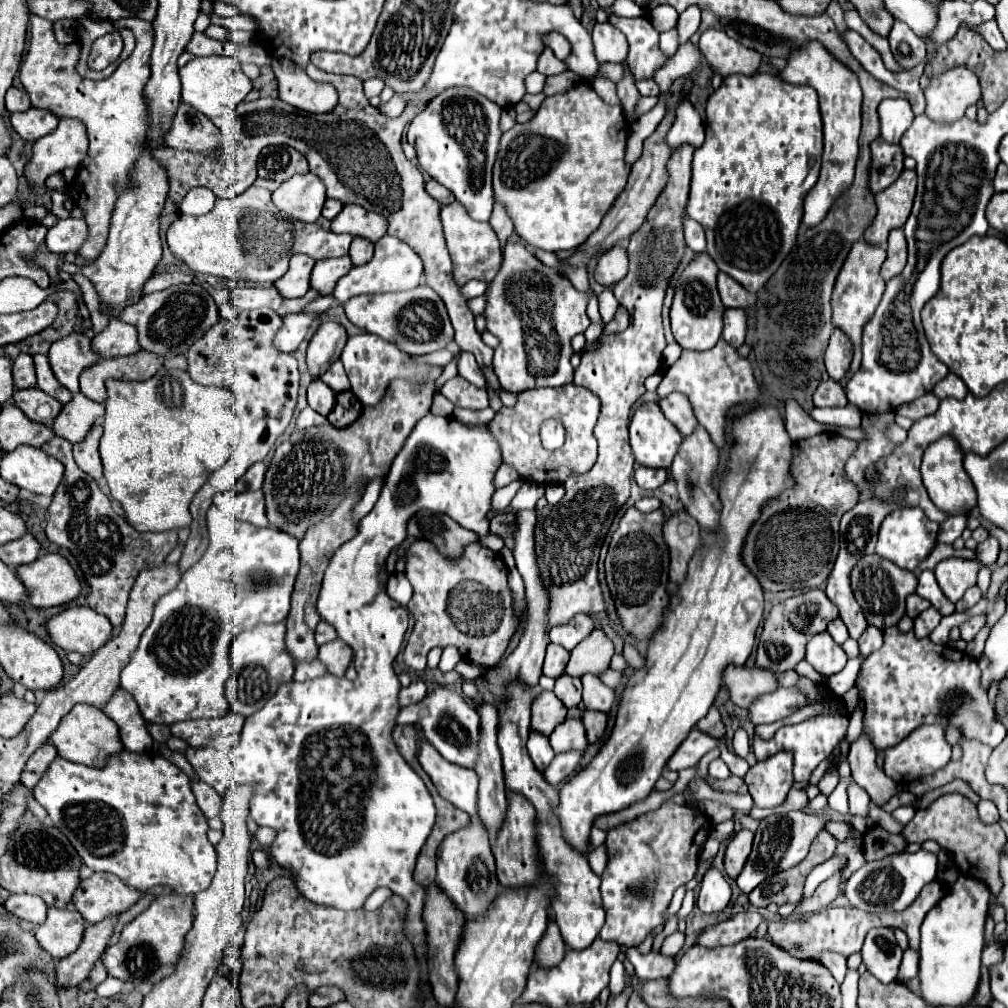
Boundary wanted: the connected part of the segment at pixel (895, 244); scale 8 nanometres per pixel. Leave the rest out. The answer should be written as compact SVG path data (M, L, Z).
M894 229L888 237L888 257L880 269L880 275L884 281L890 281L896 277L906 265L906 239L902 229Z

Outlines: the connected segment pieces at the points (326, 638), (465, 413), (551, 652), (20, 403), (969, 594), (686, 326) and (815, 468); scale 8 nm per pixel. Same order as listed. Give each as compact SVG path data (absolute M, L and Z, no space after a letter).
M322 621L322 623L318 625L318 629L316 629L316 643L318 643L318 645L330 643L330 641L334 641L336 637L338 637L338 635L336 635L336 629L334 629L330 623Z
M487 407L483 410L470 410L465 408L454 408L454 419L462 421L462 423L488 423L492 417L495 417L496 412L491 408Z
M550 643L548 651L546 651L546 661L544 661L544 675L552 677L552 679L560 677L566 669L568 657L570 657L570 653L564 647L560 647L556 643Z
M36 387L14 393L14 405L20 407L20 409L24 411L24 415L26 415L28 419L32 419L32 421L42 421L42 419L38 417L38 413L36 413L36 409L38 409L40 403L48 403L48 405L52 407L52 419L54 419L54 417L60 413L60 409L62 409L62 405L60 405L54 397L46 395L44 391L40 391L40 389L36 389Z
M974 585L964 593L964 597L956 603L956 607L958 607L958 611L966 611L966 609L974 607L980 599L982 599L982 591L978 589L978 585Z
M696 253L692 263L682 271L674 285L674 301L670 307L670 323L672 323L672 333L676 343L682 349L692 349L692 351L706 351L714 347L720 339L722 333L722 313L724 305L720 301L718 289L716 289L716 275L718 267L710 259L708 253Z
M820 433L810 439L802 439L794 445L794 459L792 459L792 475L796 479L796 487L788 489L786 493L772 499L764 509L760 519L752 525L742 559L748 563L750 571L758 577L766 591L784 591L784 589L810 589L822 587L834 567L838 555L838 525L846 511L850 511L858 503L858 489L846 477L844 465L848 457L856 451L858 443L846 439L838 433Z

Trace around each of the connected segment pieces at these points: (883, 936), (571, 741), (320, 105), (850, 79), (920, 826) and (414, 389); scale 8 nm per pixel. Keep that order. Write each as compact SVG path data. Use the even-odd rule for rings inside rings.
M870 929L864 947L862 947L862 963L866 969L882 983L896 981L898 967L902 961L902 949L894 939L892 929Z
M566 719L560 723L554 733L550 735L550 745L556 753L566 753L566 751L584 751L588 741L586 741L586 731L580 719Z
M272 59L272 69L284 103L308 113L330 113L336 107L338 95L334 87L328 83L314 83L296 63Z
M818 41L806 43L798 47L790 57L786 67L780 71L780 79L790 83L802 83L816 89L820 97L820 113L823 122L822 169L816 185L804 199L804 217L802 223L806 227L814 227L820 223L830 211L832 203L840 197L840 193L850 187L854 177L854 165L858 157L858 135L860 135L860 103L862 91L858 85L858 77L844 63L840 63L826 47Z
M948 793L948 795L938 797L930 807L918 809L916 817L904 827L902 833L906 835L908 843L924 843L928 839L936 841L942 849L946 849L952 855L962 875L986 883L992 895L996 895L1002 889L998 859L1006 843L1006 835L998 823L984 825L978 817L976 805L968 797L960 793Z
M396 379L390 383L384 399L374 407L364 407L362 415L348 427L338 429L324 423L320 427L292 431L292 435L276 447L266 469L262 491L268 523L300 541L306 527L326 519L350 491L362 497L372 479L384 479L388 475L390 463L402 449L406 437L430 411L434 391L434 381L412 385L404 379Z

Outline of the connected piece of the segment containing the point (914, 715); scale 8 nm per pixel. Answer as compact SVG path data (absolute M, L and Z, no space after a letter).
M898 627L884 629L884 645L864 659L856 679L856 687L864 699L864 729L874 749L884 751L898 745L924 723L970 729L962 731L962 735L988 747L1000 743L1006 727L996 719L994 703L988 697L988 689L982 687L980 677L982 671L974 657L946 645L934 645L930 639L916 639L912 631L900 633Z

